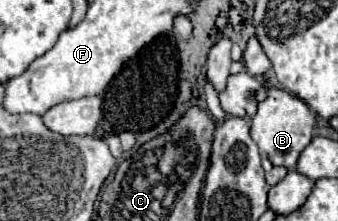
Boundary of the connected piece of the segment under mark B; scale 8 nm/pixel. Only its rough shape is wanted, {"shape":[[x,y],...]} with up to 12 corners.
{"shape":[[269,90],[251,138],[273,166],[293,170],[313,138],[315,114]]}

